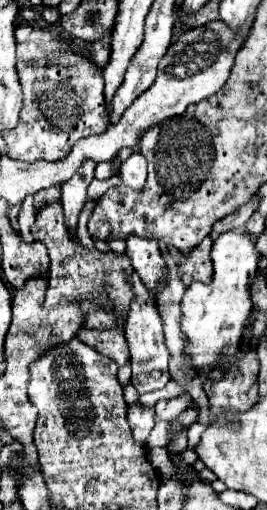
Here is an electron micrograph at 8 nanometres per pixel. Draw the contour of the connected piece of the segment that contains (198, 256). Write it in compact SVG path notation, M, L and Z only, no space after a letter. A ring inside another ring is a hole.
M206 238L200 248L194 248L192 254L188 256L180 256L176 254L176 250L170 250L172 260L176 260L176 264L180 266L180 280L188 286L192 282L202 282L208 284L208 280L212 280L212 260L210 260L210 248L212 248L212 240Z

